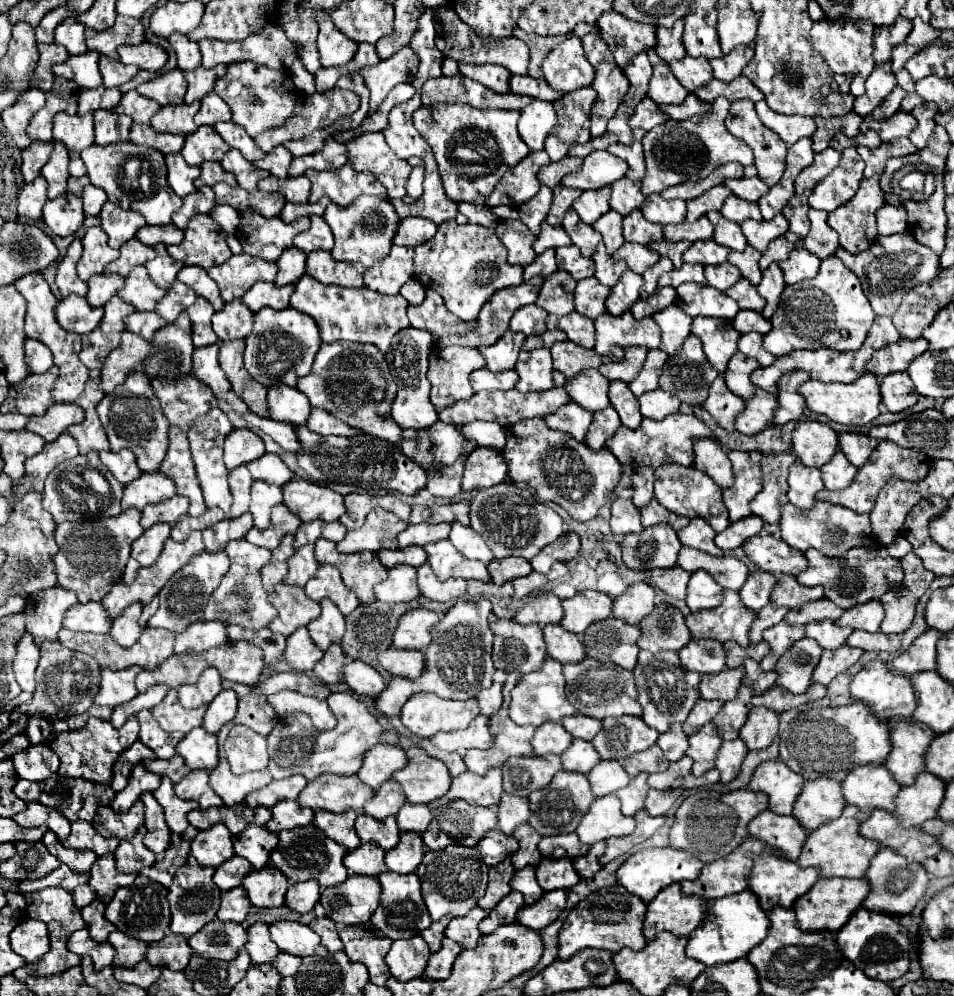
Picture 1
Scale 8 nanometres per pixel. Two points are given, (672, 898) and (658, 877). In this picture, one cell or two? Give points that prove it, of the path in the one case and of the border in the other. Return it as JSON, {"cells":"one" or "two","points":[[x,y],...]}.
{"cells":"two","points":[[648,904],[660,892],[666,890],[669,885],[680,883]]}

